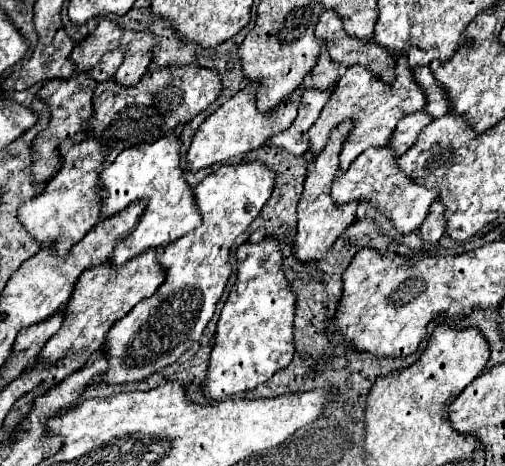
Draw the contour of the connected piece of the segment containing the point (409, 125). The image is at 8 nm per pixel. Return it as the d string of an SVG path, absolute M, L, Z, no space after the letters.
M424 110L402 118L402 122L398 124L398 130L394 130L394 138L390 140L392 150L396 150L402 156L418 140L418 134L422 132L422 128L428 126L432 120L434 118L430 114L426 114Z

